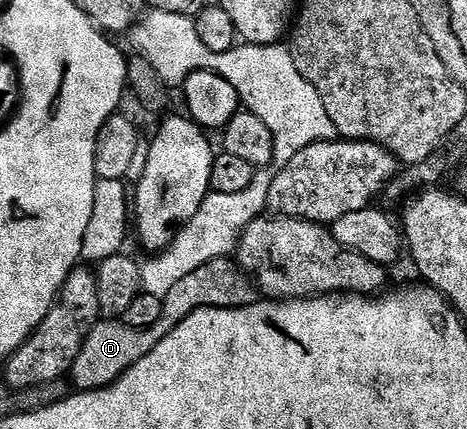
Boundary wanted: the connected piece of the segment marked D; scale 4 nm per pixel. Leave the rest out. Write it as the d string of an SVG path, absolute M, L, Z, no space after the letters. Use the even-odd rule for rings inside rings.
M229 258L208 261L208 265L200 265L188 277L176 281L172 289L162 299L162 312L160 321L148 329L132 329L121 321L99 321L88 333L76 361L70 367L69 378L73 386L79 392L99 391L105 387L111 387L117 379L124 374L140 357L148 357L180 321L184 321L194 311L205 307L219 307L220 309L232 309L233 307L248 307L255 302L256 291L252 286L252 280L237 262Z

